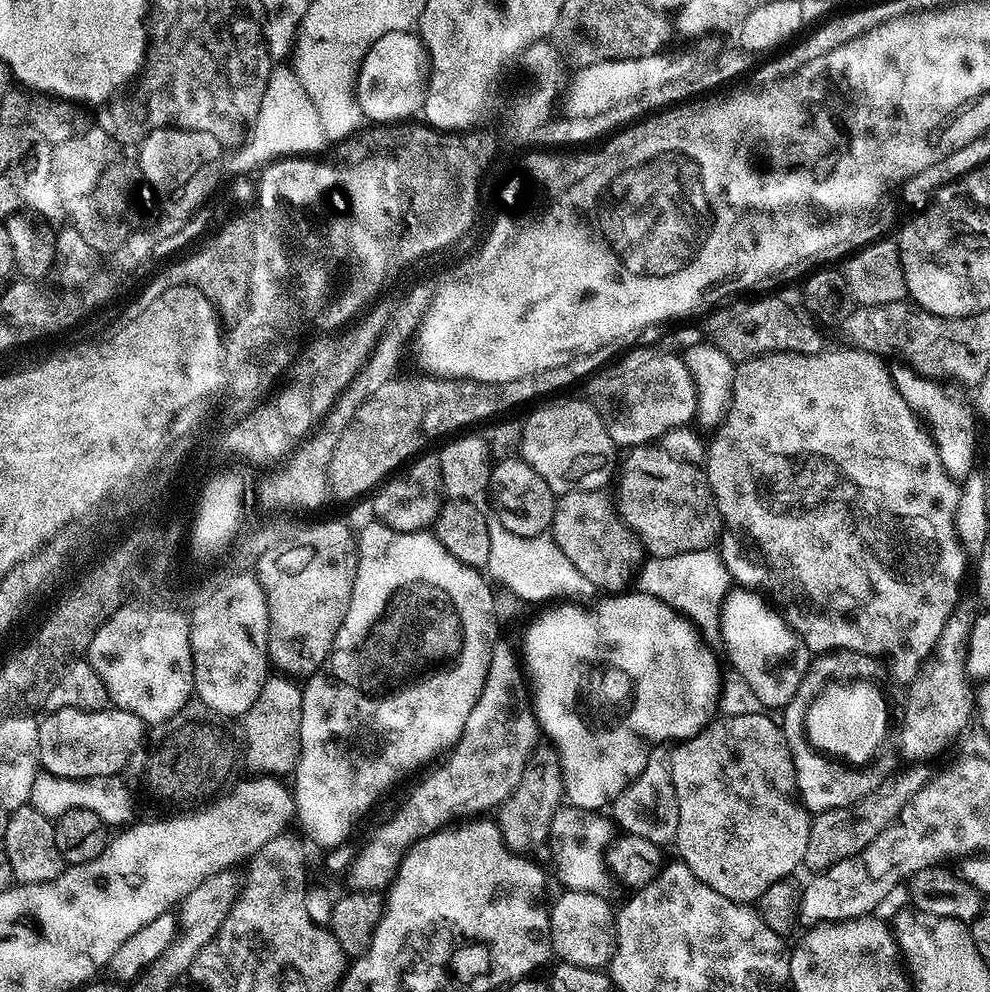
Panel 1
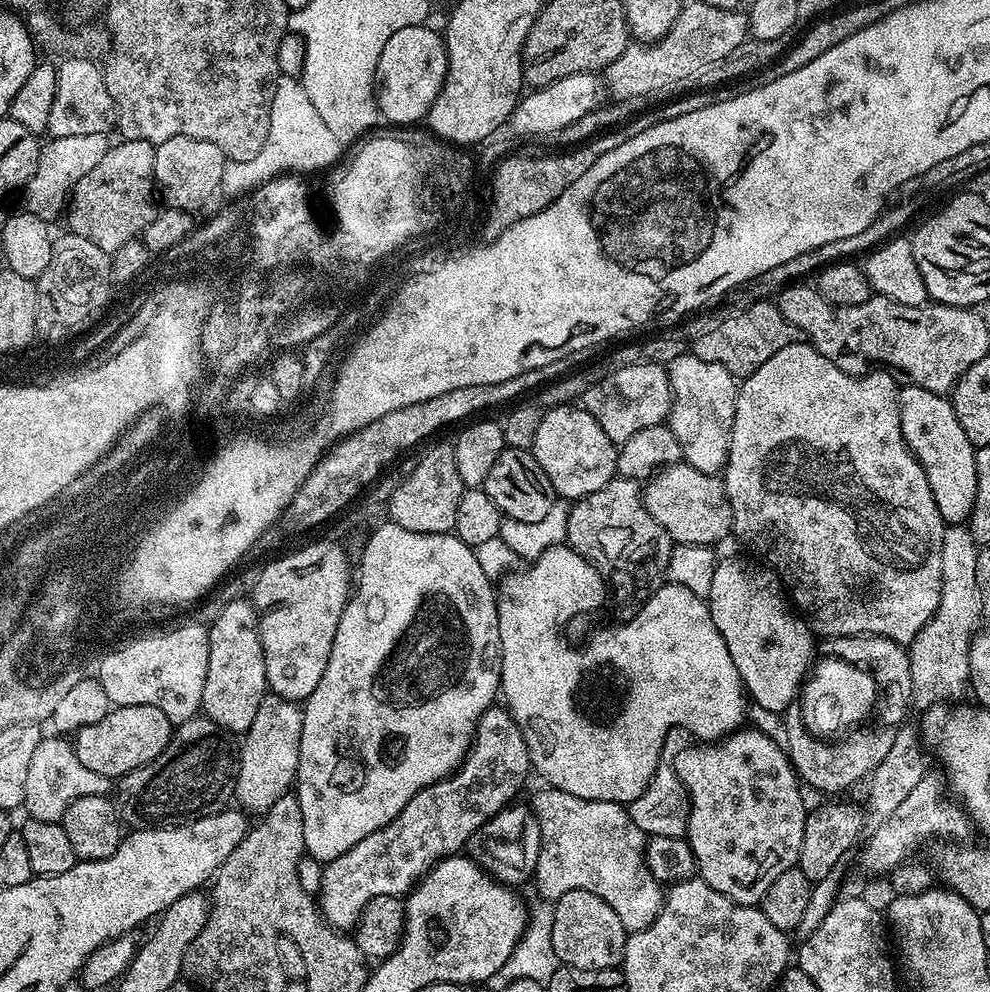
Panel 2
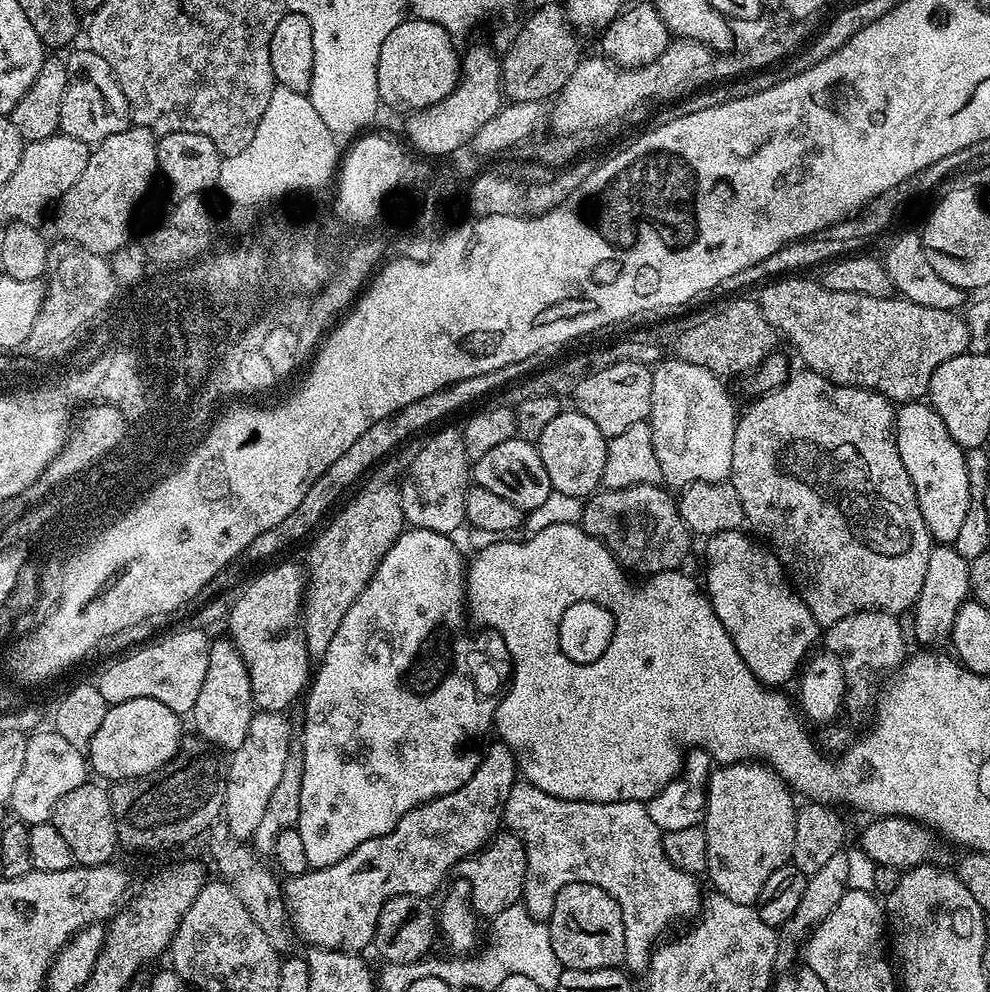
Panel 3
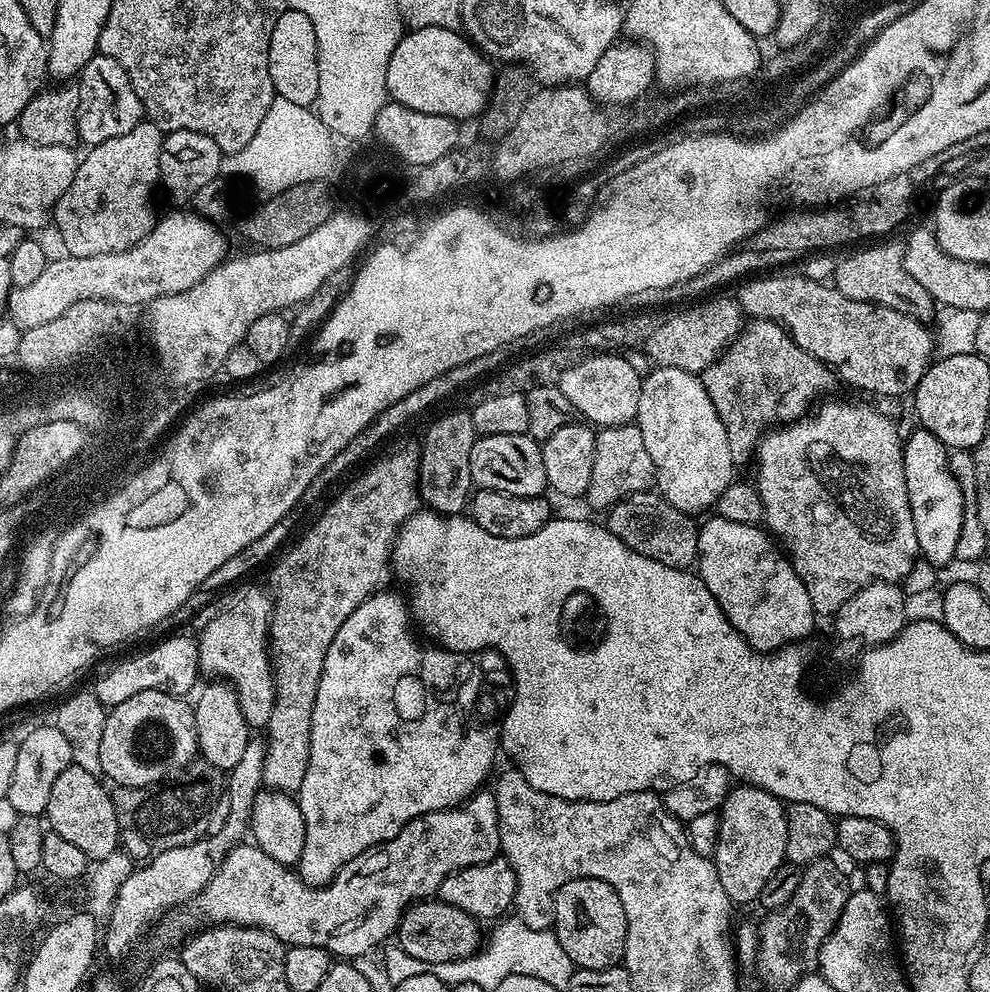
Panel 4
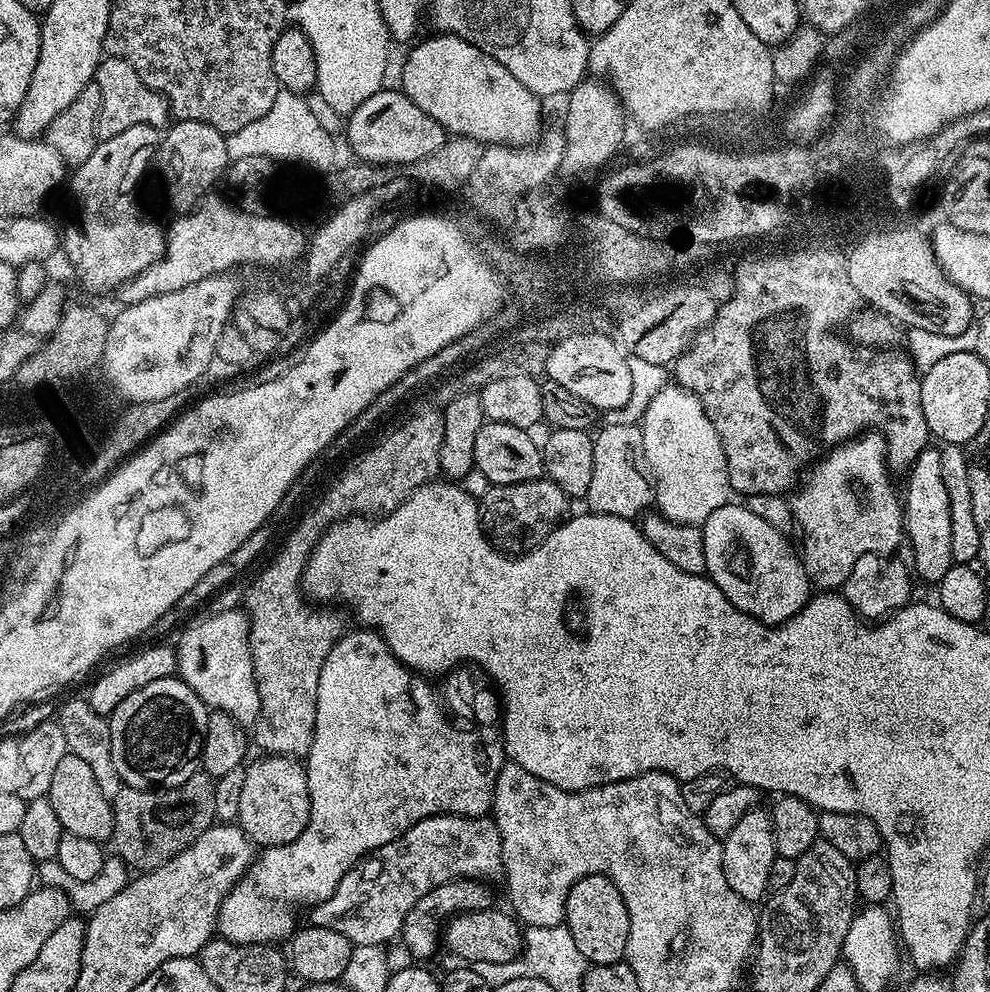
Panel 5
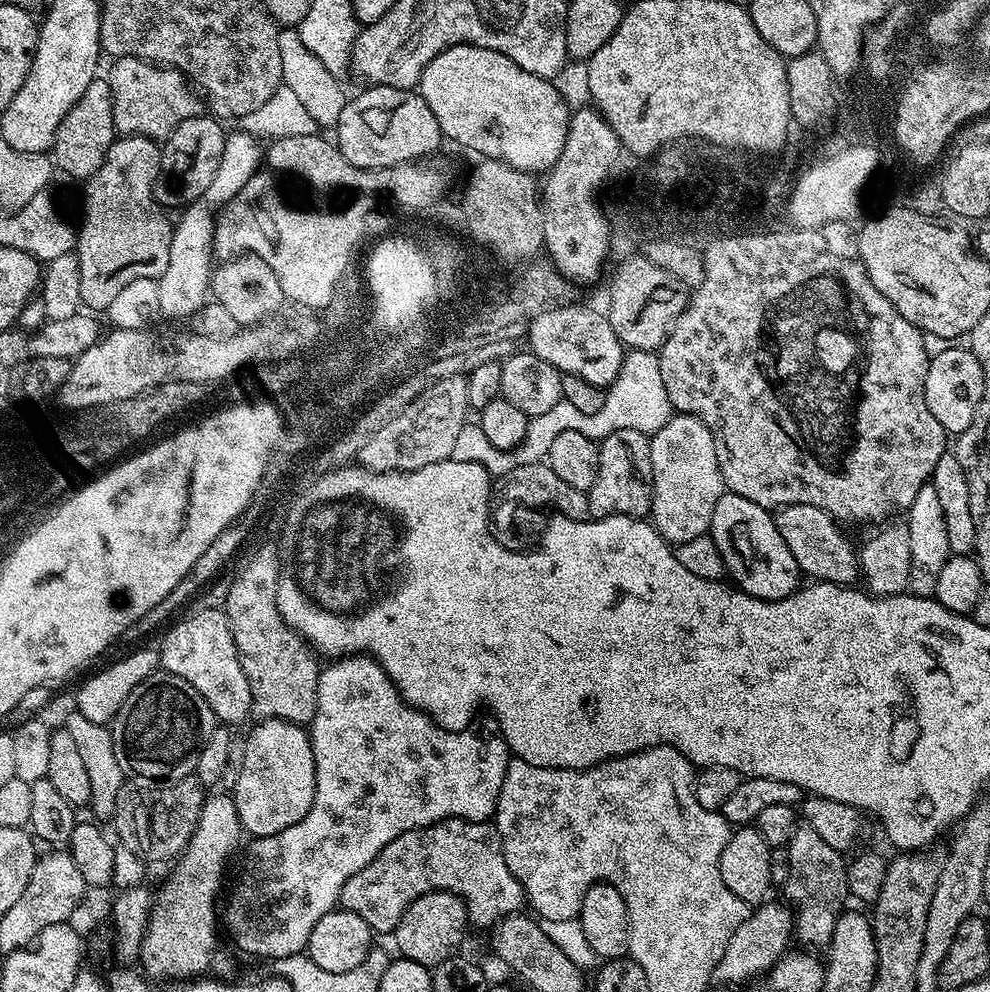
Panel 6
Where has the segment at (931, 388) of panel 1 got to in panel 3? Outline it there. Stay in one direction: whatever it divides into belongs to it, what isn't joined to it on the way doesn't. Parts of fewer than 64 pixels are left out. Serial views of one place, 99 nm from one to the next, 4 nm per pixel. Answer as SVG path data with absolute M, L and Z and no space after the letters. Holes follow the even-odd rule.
M909 402L899 405L896 413L896 445L914 482L918 508L936 544L955 545L966 510L970 510L970 474L966 470L965 449L954 442L946 422L938 418L932 405L927 402Z

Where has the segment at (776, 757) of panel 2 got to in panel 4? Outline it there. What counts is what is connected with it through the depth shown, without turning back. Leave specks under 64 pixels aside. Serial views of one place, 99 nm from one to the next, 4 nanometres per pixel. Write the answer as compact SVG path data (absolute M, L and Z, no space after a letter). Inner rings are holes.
M741 783L733 787L724 803L718 809L720 825L716 839L714 863L722 890L732 900L733 905L759 901L762 886L770 879L770 874L785 863L786 854L786 811L785 801L779 800L753 784Z

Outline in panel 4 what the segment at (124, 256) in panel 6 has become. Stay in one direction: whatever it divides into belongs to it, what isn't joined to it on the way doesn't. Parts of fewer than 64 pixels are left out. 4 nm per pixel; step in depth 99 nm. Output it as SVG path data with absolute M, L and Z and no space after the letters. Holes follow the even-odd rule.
M145 118L134 130L91 145L76 165L70 190L58 198L51 219L56 220L64 252L69 256L110 254L133 248L154 223L152 191L160 184L160 148L165 133Z

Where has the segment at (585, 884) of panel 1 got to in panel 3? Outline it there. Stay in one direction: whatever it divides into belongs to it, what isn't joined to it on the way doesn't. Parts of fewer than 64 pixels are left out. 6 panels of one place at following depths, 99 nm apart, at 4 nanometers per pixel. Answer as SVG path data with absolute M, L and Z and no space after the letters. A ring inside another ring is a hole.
M517 782L512 785L510 794L504 800L504 818L502 824L507 831L515 834L524 843L524 849L526 850L526 882L524 883L524 895L522 897L524 909L535 920L546 922L554 910L554 898L558 898L558 890L562 890L562 886L570 886L570 882L590 882L590 886L602 886L602 890L606 890L606 894L610 894L610 898L614 898L614 902L618 902L618 906L622 910L622 922L626 926L626 954L624 955L623 967L629 973L643 973L647 969L648 959L652 957L652 949L656 947L658 941L665 935L663 932L675 920L684 920L687 916L689 918L695 917L702 907L702 891L700 892L700 884L696 881L699 879L691 872L683 872L674 868L672 863L668 861L664 853L664 838L660 828L654 826L647 807L641 801L586 802L585 800L563 800L562 798L554 798L554 794L546 794L546 790L538 790L538 786L534 786L533 784Z

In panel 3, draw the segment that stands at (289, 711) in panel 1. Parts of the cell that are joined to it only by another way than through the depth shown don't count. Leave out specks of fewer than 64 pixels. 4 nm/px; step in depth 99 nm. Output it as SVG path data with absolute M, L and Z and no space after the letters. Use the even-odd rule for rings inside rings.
M257 711L250 722L250 730L246 730L242 746L231 749L230 759L226 764L228 781L224 798L230 802L230 812L232 808L232 817L228 816L226 821L238 841L248 842L255 837L258 826L262 823L262 817L266 815L270 794L274 794L274 786L278 786L278 782L282 779L286 758L294 748L288 718L282 712Z

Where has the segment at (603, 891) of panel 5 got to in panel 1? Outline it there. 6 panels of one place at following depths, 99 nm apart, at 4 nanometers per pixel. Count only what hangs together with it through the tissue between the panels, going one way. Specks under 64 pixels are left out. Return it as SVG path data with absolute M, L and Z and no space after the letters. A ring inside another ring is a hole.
M565 890L550 908L552 950L557 961L603 969L616 953L616 918L609 901L593 892Z

